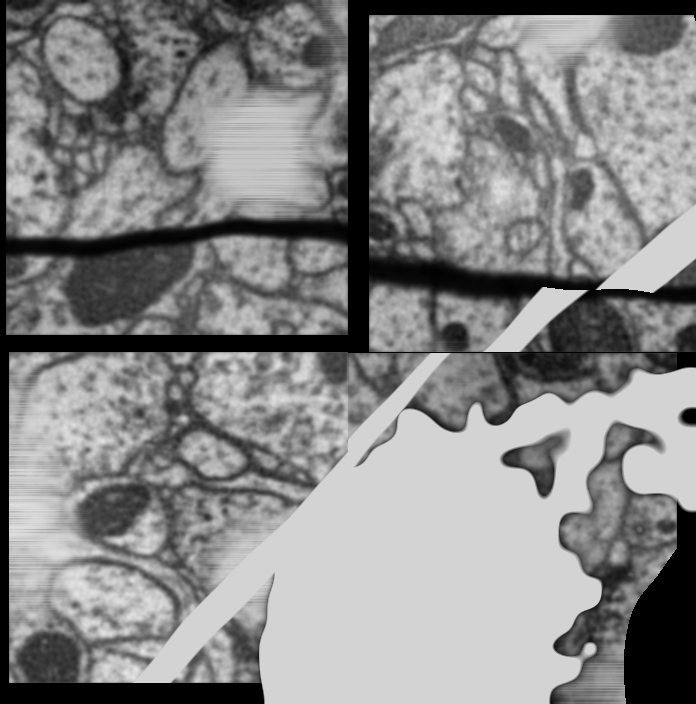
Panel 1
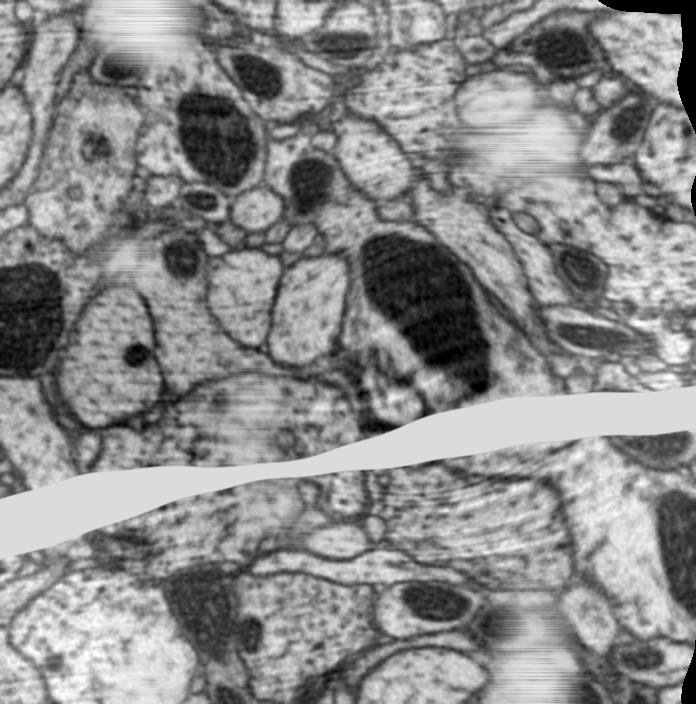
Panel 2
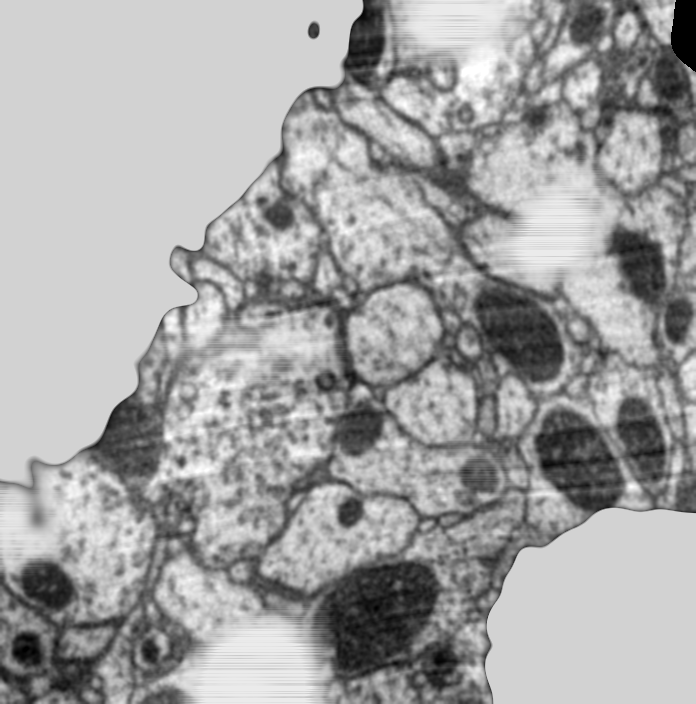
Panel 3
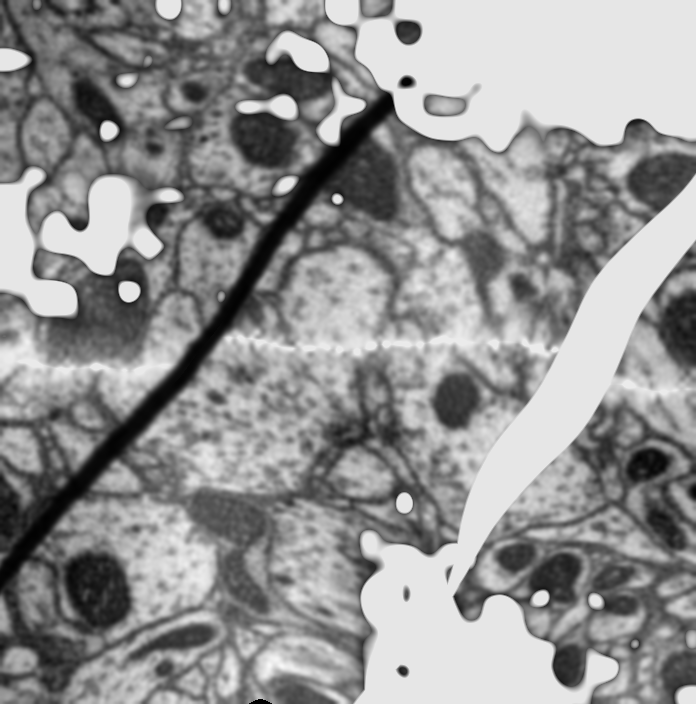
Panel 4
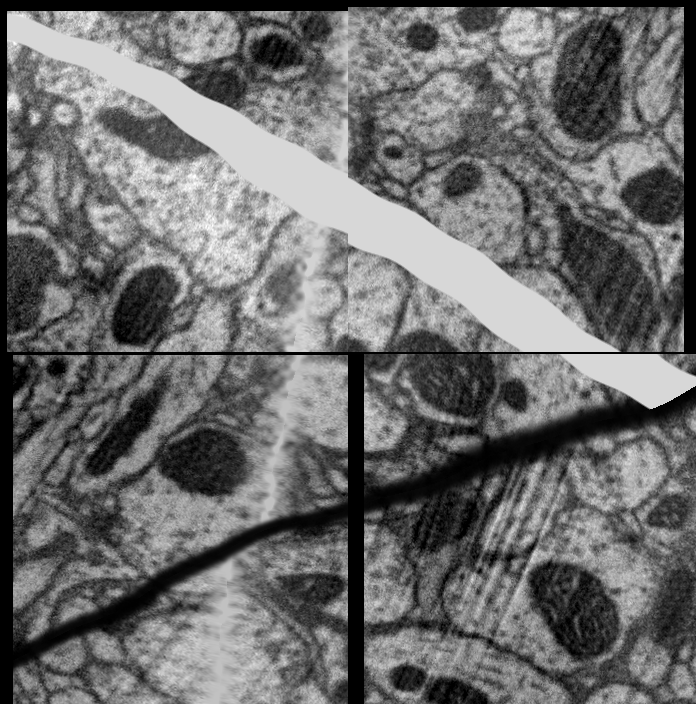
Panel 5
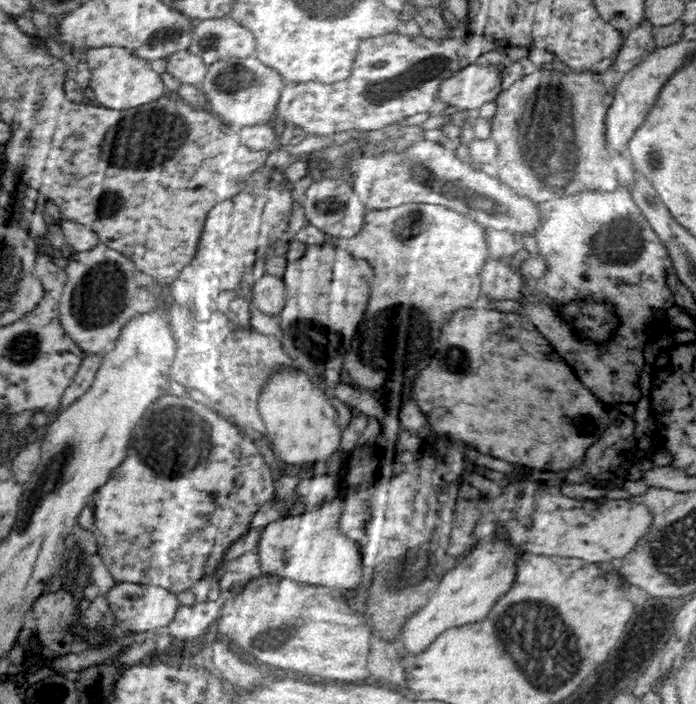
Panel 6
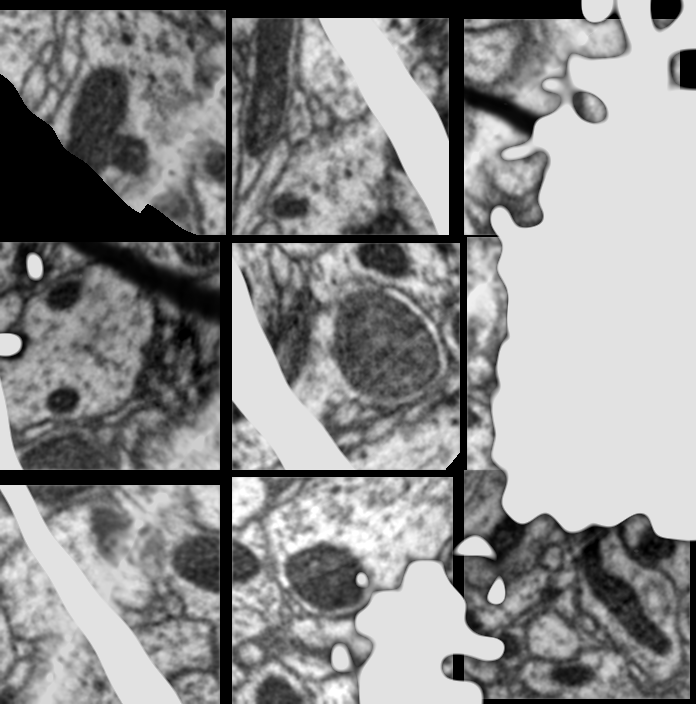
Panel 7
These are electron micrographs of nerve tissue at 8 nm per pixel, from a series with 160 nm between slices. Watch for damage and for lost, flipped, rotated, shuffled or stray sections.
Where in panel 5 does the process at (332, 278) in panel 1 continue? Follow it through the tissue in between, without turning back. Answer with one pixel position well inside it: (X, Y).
(478, 215)

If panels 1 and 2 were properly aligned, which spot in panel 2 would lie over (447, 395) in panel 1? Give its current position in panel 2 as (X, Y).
(117, 400)

